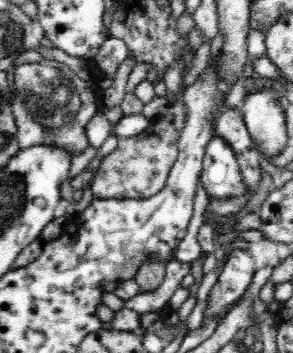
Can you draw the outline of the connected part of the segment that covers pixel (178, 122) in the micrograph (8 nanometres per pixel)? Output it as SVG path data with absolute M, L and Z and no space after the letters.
M178 100L169 105L168 112L133 137L121 138L116 148L100 161L100 166L90 182L93 197L118 200L150 198L164 186L172 166L177 159L180 132L186 122L186 105Z

